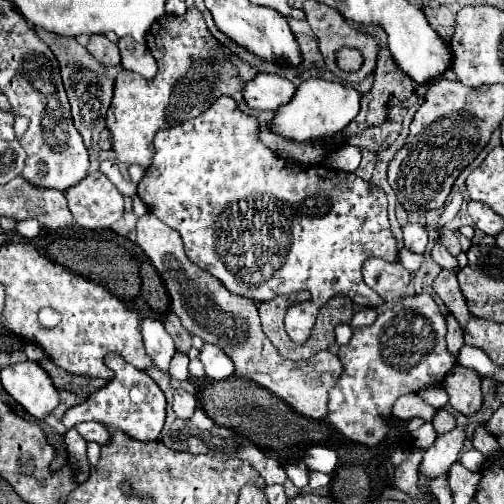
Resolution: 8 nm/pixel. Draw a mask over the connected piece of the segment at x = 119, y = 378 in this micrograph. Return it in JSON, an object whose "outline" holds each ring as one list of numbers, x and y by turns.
{"outline":[[110,354,106,358,106,364,114,370,114,378,106,386,102,386,100,390,90,394,86,402,82,402,78,406,72,406,62,416,62,424,70,430,70,428,74,428,80,422,96,420,96,422,102,422,106,426,118,428,124,434,128,434,130,438,136,438,140,442,156,440,158,434,162,432,164,418,166,418,164,392,156,386,156,382,146,372,126,364,124,360,120,360,118,354]]}

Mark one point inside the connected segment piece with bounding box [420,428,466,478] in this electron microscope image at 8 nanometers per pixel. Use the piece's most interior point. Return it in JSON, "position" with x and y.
{"position":[437,459]}

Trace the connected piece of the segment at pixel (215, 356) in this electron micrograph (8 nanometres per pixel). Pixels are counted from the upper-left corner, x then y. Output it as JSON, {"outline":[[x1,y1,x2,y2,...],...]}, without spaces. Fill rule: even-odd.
{"outline":[[204,344,200,350,200,362,206,368,206,376,212,380,226,380,234,374,234,362,218,346]]}

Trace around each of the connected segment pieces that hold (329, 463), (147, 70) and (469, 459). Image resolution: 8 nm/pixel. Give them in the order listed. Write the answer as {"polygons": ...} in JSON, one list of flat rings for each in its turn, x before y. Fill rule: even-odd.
{"polygons":[[[312,446,306,456,304,456,304,464,308,466,308,470,320,470,320,472,332,472,336,468,338,456,332,448,326,446]],[[120,38,118,40,120,46,120,54,122,54,122,68,124,70,132,70,138,72,144,78,154,78,158,64,154,60,154,56,150,54,150,50,144,44,138,44,130,38]],[[466,450,466,452,462,452,460,454,460,462,468,468,468,470,476,470,476,472,480,472,480,468,482,468,482,464,484,464,484,456,478,452,478,450]]]}

